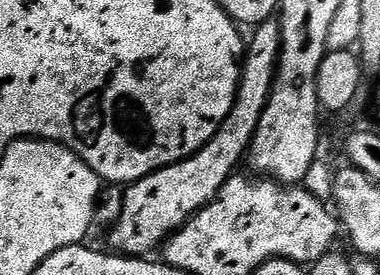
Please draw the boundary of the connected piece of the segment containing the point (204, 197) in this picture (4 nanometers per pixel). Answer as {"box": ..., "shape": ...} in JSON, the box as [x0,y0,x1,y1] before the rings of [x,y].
{"box":[111,17,281,257],"shape":[[[272,17],[260,23],[258,27],[254,28],[250,32],[249,38],[245,43],[245,54],[243,57],[243,62],[241,64],[241,70],[239,73],[239,88],[237,89],[237,97],[233,101],[233,109],[229,109],[229,117],[225,117],[225,121],[219,126],[219,132],[210,139],[209,142],[196,155],[191,155],[187,159],[181,160],[179,163],[174,163],[168,167],[162,167],[160,171],[154,171],[151,175],[146,175],[145,178],[137,180],[136,183],[130,184],[126,188],[127,191],[123,195],[123,212],[119,215],[119,220],[115,223],[115,228],[111,231],[111,243],[116,252],[120,255],[126,255],[128,257],[147,257],[152,253],[150,251],[158,252],[162,248],[163,244],[175,234],[176,231],[182,229],[189,220],[191,220],[194,215],[196,215],[199,210],[205,205],[209,205],[216,197],[219,190],[227,184],[227,180],[231,178],[232,175],[236,174],[237,168],[235,167],[239,163],[239,158],[246,156],[248,154],[249,148],[251,146],[251,138],[257,133],[257,125],[261,121],[261,113],[265,113],[265,105],[269,101],[271,96],[271,89],[275,86],[275,74],[279,68],[279,54],[281,53],[281,29],[279,28],[278,18]]]}

